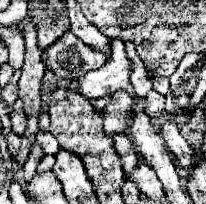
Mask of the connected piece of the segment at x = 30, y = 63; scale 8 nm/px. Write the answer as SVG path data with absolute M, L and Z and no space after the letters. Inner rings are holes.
M29 17L21 21L25 37L25 63L19 79L19 99L23 105L41 105L41 79L45 73L45 63L41 61L41 49L37 47L35 25Z

